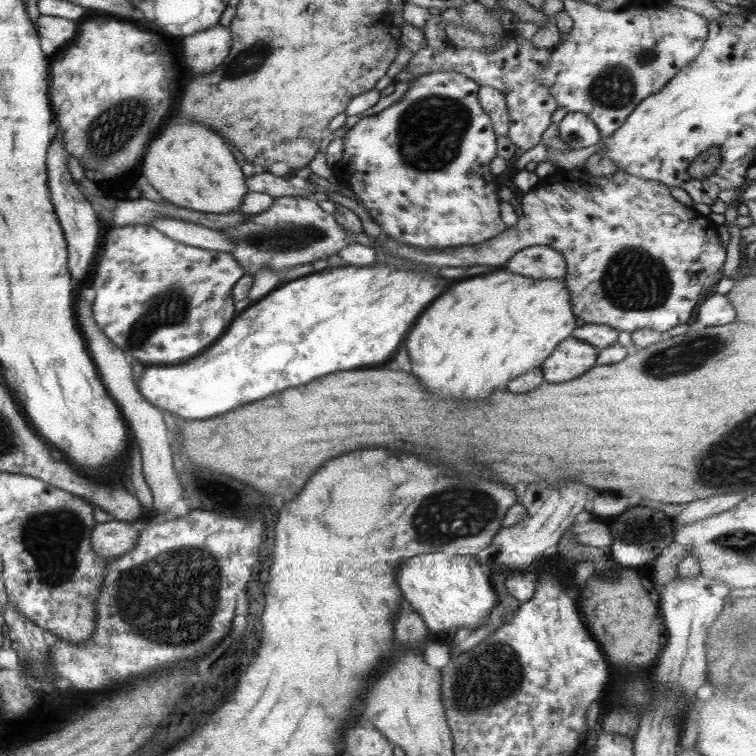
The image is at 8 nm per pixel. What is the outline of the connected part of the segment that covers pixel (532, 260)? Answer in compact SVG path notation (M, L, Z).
M529 246L515 252L502 268L513 274L537 280L557 278L563 280L566 264L559 252L547 246Z

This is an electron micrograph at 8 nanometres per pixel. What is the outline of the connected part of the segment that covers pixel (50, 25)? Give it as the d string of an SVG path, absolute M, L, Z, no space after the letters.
M39 15L36 23L36 33L40 40L40 47L46 57L65 46L76 33L75 24L77 23L59 16Z

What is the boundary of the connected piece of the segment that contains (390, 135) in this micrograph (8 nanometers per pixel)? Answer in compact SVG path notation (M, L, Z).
M453 71L431 72L419 75L416 79L409 81L407 89L402 97L391 103L382 111L360 119L342 136L342 155L340 159L331 167L331 171L341 186L345 186L358 198L358 203L365 210L368 216L379 225L381 236L387 236L396 240L397 244L403 246L413 246L419 250L441 250L441 248L465 247L480 244L506 229L506 225L501 222L499 216L500 199L497 196L498 180L497 176L489 172L489 161L496 156L496 142L491 121L483 109L480 107L477 91L478 84L473 80Z

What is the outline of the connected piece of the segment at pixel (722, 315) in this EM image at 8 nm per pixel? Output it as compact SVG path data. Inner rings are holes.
M713 292L697 310L697 324L703 327L723 326L735 320L735 309L725 295Z

